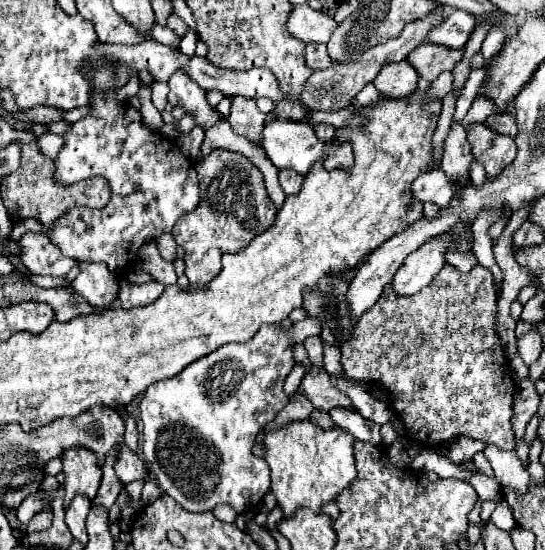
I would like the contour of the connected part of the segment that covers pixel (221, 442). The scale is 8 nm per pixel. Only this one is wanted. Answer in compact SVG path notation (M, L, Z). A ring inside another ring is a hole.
M312 319L292 323L288 329L282 325L262 325L250 341L240 345L222 345L208 357L188 365L172 379L148 385L140 401L140 417L144 425L142 457L148 461L150 471L154 471L158 485L166 495L192 513L212 511L220 503L228 503L238 513L244 513L264 499L270 489L270 473L266 473L266 461L252 455L256 435L262 431L262 419L256 417L268 407L284 407L288 403L282 387L296 365L292 345L304 343L306 337L318 333L320 323Z

